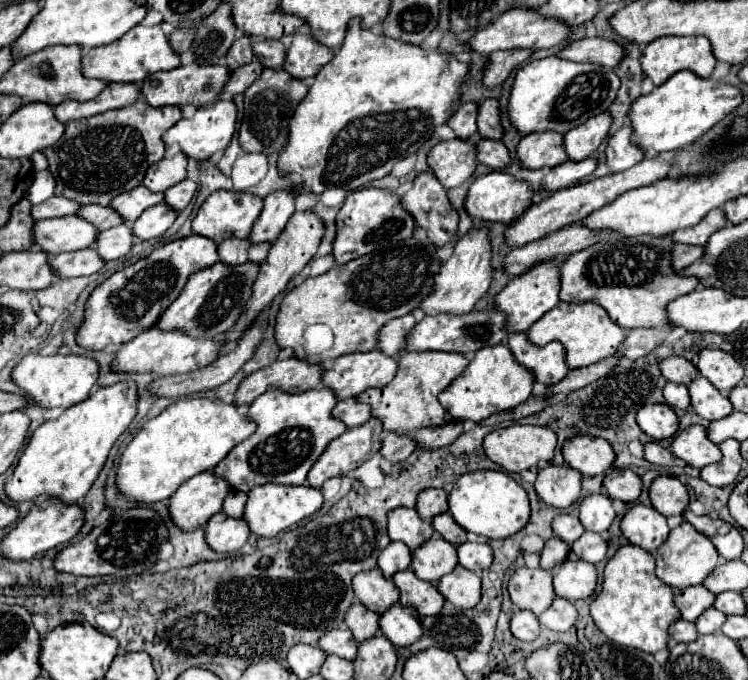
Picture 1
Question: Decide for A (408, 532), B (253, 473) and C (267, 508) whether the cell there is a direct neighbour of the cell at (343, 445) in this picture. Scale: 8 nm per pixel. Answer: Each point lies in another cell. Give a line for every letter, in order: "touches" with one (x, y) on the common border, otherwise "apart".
A: apart
B: touches (322, 453)
C: touches (312, 486)

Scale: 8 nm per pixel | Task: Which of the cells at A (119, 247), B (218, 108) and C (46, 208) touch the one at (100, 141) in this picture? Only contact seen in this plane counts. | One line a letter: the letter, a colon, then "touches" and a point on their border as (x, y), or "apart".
A: apart
B: touches (165, 131)
C: touches (67, 198)

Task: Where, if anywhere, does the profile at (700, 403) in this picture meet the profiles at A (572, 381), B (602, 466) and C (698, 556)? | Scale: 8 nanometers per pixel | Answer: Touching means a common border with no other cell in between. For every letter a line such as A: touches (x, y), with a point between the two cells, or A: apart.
A: apart
B: apart
C: apart

